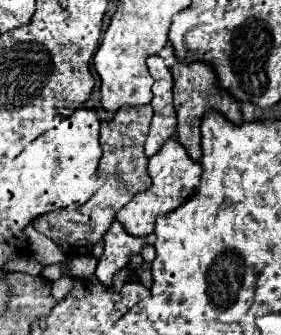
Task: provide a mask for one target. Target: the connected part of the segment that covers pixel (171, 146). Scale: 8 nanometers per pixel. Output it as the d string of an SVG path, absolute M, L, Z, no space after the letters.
M170 137L162 145L162 149L156 155L152 155L152 159L148 163L148 175L152 179L152 187L142 193L136 193L132 197L132 201L126 207L122 207L116 215L116 221L120 221L124 225L124 229L136 237L150 235L154 231L154 221L160 213L168 213L168 211L180 207L188 199L188 195L200 185L202 163L192 161L192 157L182 147L182 143L176 137Z

